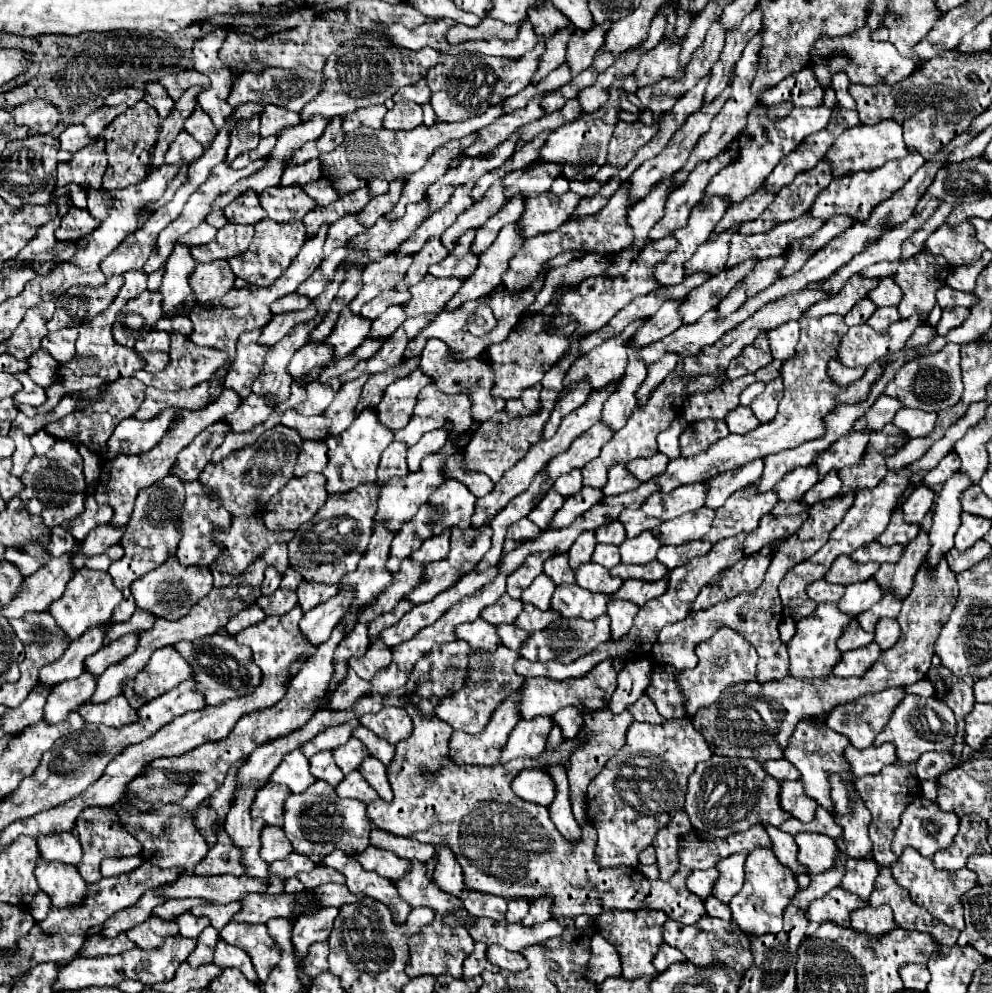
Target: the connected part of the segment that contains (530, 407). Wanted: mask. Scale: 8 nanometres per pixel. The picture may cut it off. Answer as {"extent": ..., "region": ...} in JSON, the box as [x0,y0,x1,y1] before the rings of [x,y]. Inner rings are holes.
{"extent":[507,383,541,417],"region":[[[537,383],[531,389],[525,389],[523,395],[519,399],[509,399],[507,401],[507,415],[509,417],[525,417],[525,415],[535,415],[541,407],[541,399],[539,399],[539,391],[541,391],[541,383]]]}

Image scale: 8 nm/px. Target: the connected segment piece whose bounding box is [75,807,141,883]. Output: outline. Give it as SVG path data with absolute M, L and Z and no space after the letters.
M85 807L85 811L81 811L81 815L77 817L75 831L77 831L79 843L83 847L83 857L81 857L81 863L77 865L77 869L79 869L81 877L85 879L85 883L95 883L101 879L101 871L99 871L101 859L141 855L141 843L133 835L129 835L125 831L125 827L121 827L121 823L117 823L117 815L113 815L113 807L109 807L109 809Z

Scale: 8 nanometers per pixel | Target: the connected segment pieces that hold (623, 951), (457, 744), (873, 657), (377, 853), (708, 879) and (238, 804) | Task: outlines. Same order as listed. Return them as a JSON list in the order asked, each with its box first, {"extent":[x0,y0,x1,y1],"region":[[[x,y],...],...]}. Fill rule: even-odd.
[{"extent":[595,909,667,977],"region":[[[639,909],[639,911],[605,911],[595,919],[597,933],[603,935],[621,955],[623,963],[623,977],[655,977],[657,969],[653,967],[651,959],[657,953],[659,945],[663,943],[663,923],[667,917],[661,917],[661,911],[653,909]]]},{"extent":[449,691,521,765],"region":[[[515,691],[509,699],[497,705],[487,727],[479,735],[453,731],[449,741],[451,757],[457,763],[497,765],[497,759],[501,757],[501,747],[505,747],[509,733],[521,719],[521,715],[517,715],[517,703],[521,703],[521,691]]]},{"extent":[833,643,881,677],"region":[[[871,643],[855,651],[847,651],[843,653],[841,661],[835,665],[833,675],[835,677],[861,677],[879,659],[879,655],[881,655],[881,649],[877,643]]]},{"extent":[355,847,409,881],"region":[[[367,847],[367,851],[359,853],[355,857],[367,871],[375,871],[391,881],[401,879],[401,875],[405,875],[405,871],[409,871],[409,859],[401,859],[389,851],[383,849],[375,849],[375,847]]]},{"extent":[687,867,719,901],"region":[[[715,867],[705,869],[705,871],[693,871],[687,879],[687,887],[689,887],[689,891],[693,891],[697,897],[701,897],[705,901],[707,897],[713,895],[713,885],[715,885],[717,877],[719,877],[719,873]]]},{"extent":[225,783,283,895],"region":[[[245,783],[235,795],[235,803],[231,805],[231,811],[225,819],[225,831],[231,835],[233,843],[243,851],[243,863],[247,867],[247,875],[251,877],[269,877],[271,885],[265,895],[279,895],[283,893],[283,879],[273,877],[267,873],[267,863],[259,857],[259,833],[263,829],[261,819],[253,819],[249,815],[251,803],[255,799],[255,793],[265,783]]]}]

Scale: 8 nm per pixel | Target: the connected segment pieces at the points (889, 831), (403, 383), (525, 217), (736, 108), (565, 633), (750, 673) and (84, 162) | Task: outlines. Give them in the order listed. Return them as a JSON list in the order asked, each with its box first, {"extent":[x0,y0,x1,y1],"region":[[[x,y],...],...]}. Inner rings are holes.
[{"extent":[855,763,919,867],"region":[[[893,763],[889,767],[883,767],[877,775],[865,775],[861,779],[855,779],[855,791],[857,795],[861,795],[865,807],[871,811],[871,817],[873,817],[869,825],[869,837],[873,843],[873,859],[877,865],[889,867],[897,861],[897,855],[893,855],[891,851],[893,833],[899,825],[899,817],[905,811],[905,807],[919,795],[919,781],[911,773],[911,769],[907,769],[907,765]]]},{"extent":[377,369,429,431],"region":[[[415,369],[411,375],[391,383],[381,397],[381,403],[377,405],[377,415],[381,415],[381,423],[385,423],[385,427],[389,427],[391,431],[403,429],[413,415],[413,407],[417,403],[421,387],[425,387],[427,383],[429,377],[423,375],[421,369]]]},{"extent":[517,191,581,239],"region":[[[547,191],[529,197],[525,203],[525,211],[517,221],[521,227],[521,237],[531,239],[533,235],[555,231],[561,223],[565,223],[565,219],[571,217],[579,199],[581,197],[571,191],[563,195],[553,195],[551,191]]]},{"extent":[673,33,761,187],"region":[[[761,33],[751,39],[751,43],[745,47],[741,59],[737,61],[737,65],[735,65],[735,75],[733,75],[733,91],[731,91],[731,97],[725,101],[723,109],[721,109],[721,111],[717,113],[717,117],[713,119],[709,133],[705,133],[705,135],[697,141],[697,147],[693,149],[693,155],[689,157],[689,161],[685,163],[685,167],[681,167],[681,171],[677,171],[677,173],[673,175],[673,183],[677,183],[677,187],[681,187],[681,185],[685,183],[685,179],[687,179],[689,171],[693,171],[693,167],[697,167],[697,165],[703,163],[703,161],[709,161],[709,159],[717,157],[717,153],[721,153],[721,151],[743,131],[741,127],[745,127],[745,121],[747,121],[749,111],[757,105],[757,95],[751,91],[751,83],[753,83],[753,77],[755,77],[757,67],[759,67],[759,49],[761,49]]]},{"extent":[521,615,611,663],"region":[[[601,615],[593,621],[585,619],[559,619],[557,623],[551,623],[545,631],[533,633],[525,647],[521,649],[521,657],[529,661],[559,661],[559,663],[571,663],[579,659],[581,655],[587,655],[593,651],[599,643],[605,643],[611,639],[611,629],[609,629],[609,615]]]},{"extent":[677,627,757,717],"region":[[[719,627],[717,633],[697,645],[697,657],[699,657],[699,663],[695,669],[691,671],[683,671],[679,677],[677,677],[677,683],[683,687],[683,695],[687,699],[685,703],[685,711],[689,717],[695,715],[697,709],[701,707],[709,707],[711,703],[715,703],[719,699],[719,695],[735,685],[735,683],[743,683],[743,681],[755,681],[755,665],[757,665],[757,653],[753,647],[749,647],[749,643],[733,629],[727,629],[727,627]]]},{"extent":[57,139,108,189],"region":[[[99,139],[93,145],[77,151],[73,161],[59,167],[57,187],[65,187],[67,183],[75,183],[83,189],[101,189],[101,179],[108,166],[105,152],[105,141]]]}]

